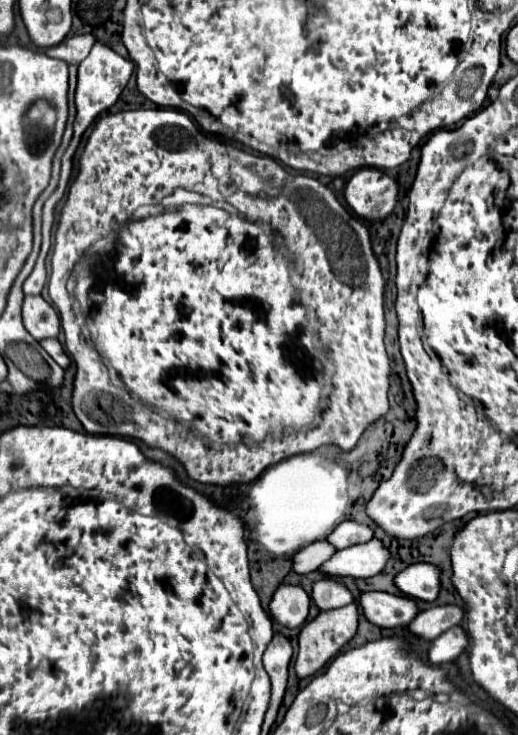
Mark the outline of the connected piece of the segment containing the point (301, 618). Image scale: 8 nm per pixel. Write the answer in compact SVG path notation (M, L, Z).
M281 584L273 594L269 610L279 624L287 628L299 628L307 620L309 604L311 598L301 586Z

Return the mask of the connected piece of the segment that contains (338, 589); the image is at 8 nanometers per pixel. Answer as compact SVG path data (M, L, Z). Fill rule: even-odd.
M323 578L323 580L315 582L311 598L315 600L319 610L323 610L323 612L347 606L353 602L351 590L337 578Z

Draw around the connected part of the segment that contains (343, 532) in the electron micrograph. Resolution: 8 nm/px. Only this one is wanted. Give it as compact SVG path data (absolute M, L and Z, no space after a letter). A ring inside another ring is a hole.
M345 520L341 522L331 534L329 534L329 542L337 548L337 550L343 550L347 546L353 546L353 544L361 544L361 542L367 542L373 538L373 530L367 526L367 524L361 524L361 522L355 522L355 520Z

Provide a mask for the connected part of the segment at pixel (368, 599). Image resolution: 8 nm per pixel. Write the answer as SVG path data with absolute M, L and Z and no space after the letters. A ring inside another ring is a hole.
M363 592L359 606L363 608L367 620L381 628L407 626L421 612L415 600L389 592Z

